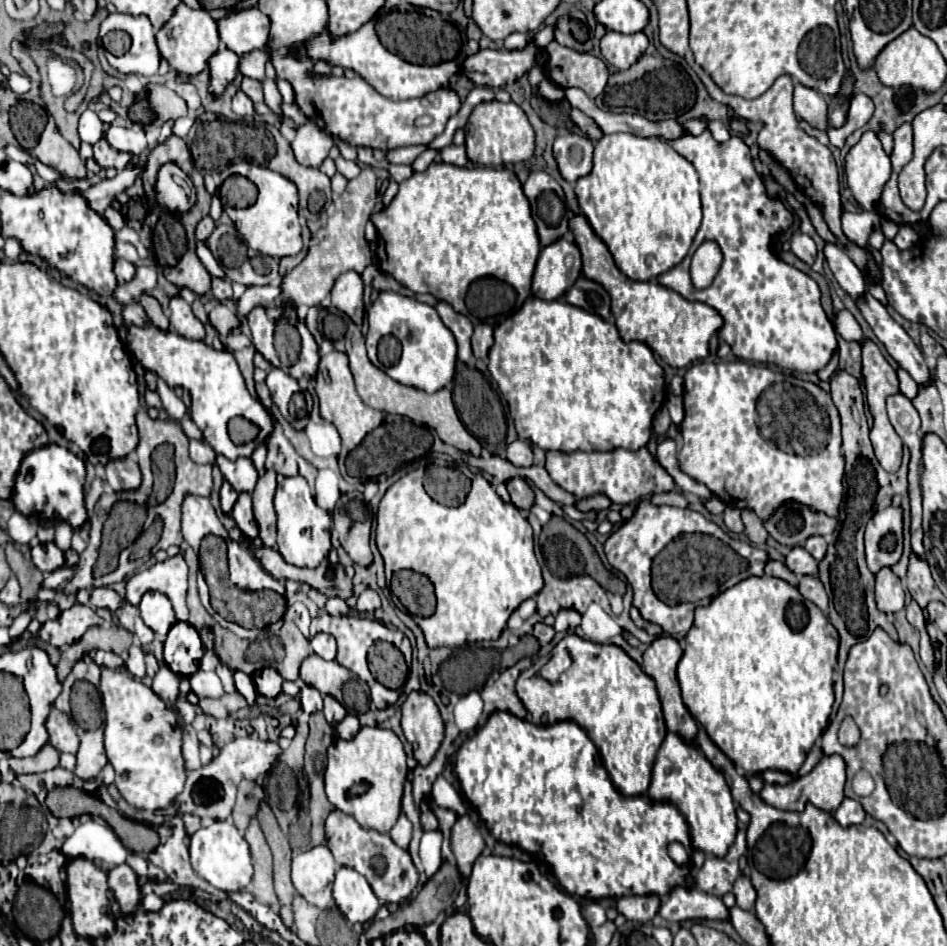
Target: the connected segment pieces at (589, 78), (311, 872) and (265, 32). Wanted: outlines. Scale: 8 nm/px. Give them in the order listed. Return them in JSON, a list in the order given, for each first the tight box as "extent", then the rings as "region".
[{"extent":[545,40,609,98],"region":[[[553,40],[547,48],[549,62],[545,74],[557,86],[577,86],[583,88],[591,98],[604,92],[609,79],[607,64],[593,54],[579,54],[577,50],[567,50]]]},{"extent":[291,846,337,908],"region":[[[317,846],[293,858],[291,880],[295,890],[313,906],[327,908],[333,902],[331,886],[335,880],[337,864],[327,846]]]},{"extent":[219,8,271,54],"region":[[[259,8],[239,10],[219,20],[219,36],[229,50],[237,54],[247,54],[251,50],[261,50],[267,44],[271,20]]]}]

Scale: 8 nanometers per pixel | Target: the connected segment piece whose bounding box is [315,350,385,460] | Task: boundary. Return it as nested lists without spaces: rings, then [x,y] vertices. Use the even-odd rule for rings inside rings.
[[[333,350],[331,354],[325,354],[321,358],[319,372],[315,378],[315,392],[319,398],[319,406],[321,406],[321,416],[331,424],[335,420],[335,428],[341,434],[341,456],[339,456],[341,460],[367,436],[367,432],[371,432],[373,428],[377,428],[379,424],[385,422],[385,412],[365,406],[363,400],[359,398],[359,394],[355,390],[353,374],[349,370],[349,360],[343,352]]]

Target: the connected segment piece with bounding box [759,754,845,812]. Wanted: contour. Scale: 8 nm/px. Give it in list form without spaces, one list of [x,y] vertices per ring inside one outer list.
[[[823,756],[819,760],[819,764],[807,774],[807,776],[801,776],[797,780],[791,780],[789,784],[781,786],[781,784],[763,784],[763,790],[759,792],[759,796],[779,808],[779,810],[793,810],[793,812],[803,812],[805,804],[813,804],[815,808],[819,810],[825,810],[825,812],[835,812],[839,808],[839,804],[843,802],[843,786],[845,786],[845,762],[841,756]]]

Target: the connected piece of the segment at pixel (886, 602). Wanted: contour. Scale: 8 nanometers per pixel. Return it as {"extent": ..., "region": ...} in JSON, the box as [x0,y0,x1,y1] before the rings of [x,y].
{"extent":[875,568,905,614],"region":[[[883,568],[877,572],[875,600],[877,600],[877,608],[887,614],[893,614],[903,608],[903,600],[905,600],[903,582],[897,574],[893,574],[891,568]]]}

